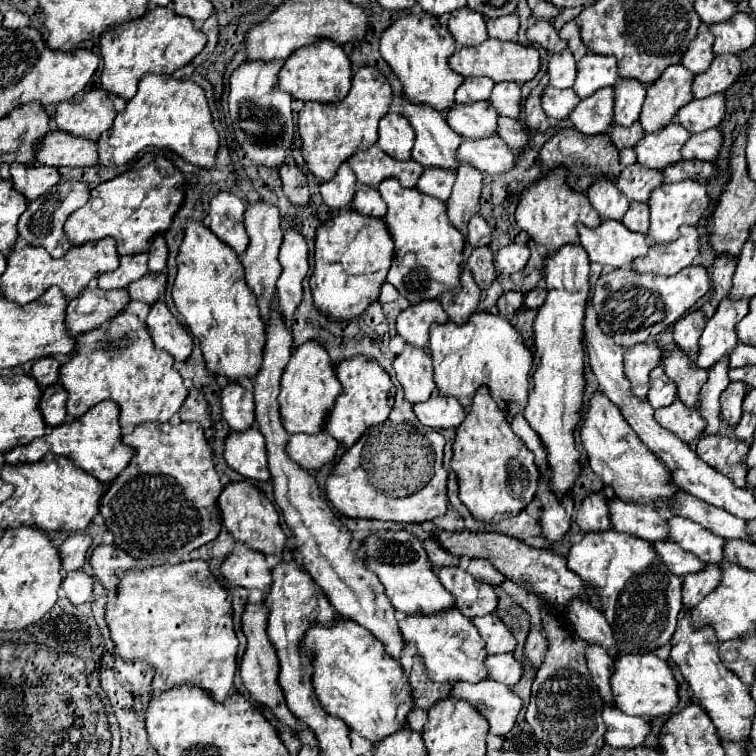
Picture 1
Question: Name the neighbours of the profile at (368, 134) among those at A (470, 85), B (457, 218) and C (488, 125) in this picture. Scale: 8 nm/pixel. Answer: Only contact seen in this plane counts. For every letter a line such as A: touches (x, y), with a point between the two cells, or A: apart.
A: apart
B: apart
C: apart

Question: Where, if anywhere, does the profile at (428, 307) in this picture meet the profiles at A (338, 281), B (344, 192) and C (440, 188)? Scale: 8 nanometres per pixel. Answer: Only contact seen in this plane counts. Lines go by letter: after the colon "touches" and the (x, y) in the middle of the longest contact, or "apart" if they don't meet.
A: apart
B: apart
C: apart

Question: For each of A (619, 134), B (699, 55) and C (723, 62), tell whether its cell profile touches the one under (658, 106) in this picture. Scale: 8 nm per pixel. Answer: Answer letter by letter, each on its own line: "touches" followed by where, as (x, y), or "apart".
A: touches (642, 126)
B: touches (688, 68)
C: touches (691, 87)

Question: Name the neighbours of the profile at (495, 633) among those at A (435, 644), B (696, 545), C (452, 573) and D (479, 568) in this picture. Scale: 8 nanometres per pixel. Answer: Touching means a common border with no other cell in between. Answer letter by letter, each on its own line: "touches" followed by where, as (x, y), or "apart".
A: touches (480, 635)
B: apart
C: touches (481, 615)
D: apart

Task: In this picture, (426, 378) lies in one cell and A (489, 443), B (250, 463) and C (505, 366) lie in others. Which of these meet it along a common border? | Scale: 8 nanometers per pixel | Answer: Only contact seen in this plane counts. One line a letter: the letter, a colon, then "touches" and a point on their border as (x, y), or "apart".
A: apart
B: apart
C: touches (433, 370)

